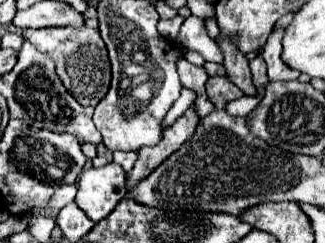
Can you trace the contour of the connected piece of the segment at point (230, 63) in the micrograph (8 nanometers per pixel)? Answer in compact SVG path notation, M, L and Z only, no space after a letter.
M223 38L219 40L219 48L221 48L223 56L225 56L223 66L225 66L227 78L229 78L237 88L241 88L245 96L257 96L257 90L255 90L255 86L253 86L253 82L251 82L251 70L249 70L249 60L247 60L247 56L241 54L233 42L223 40Z

